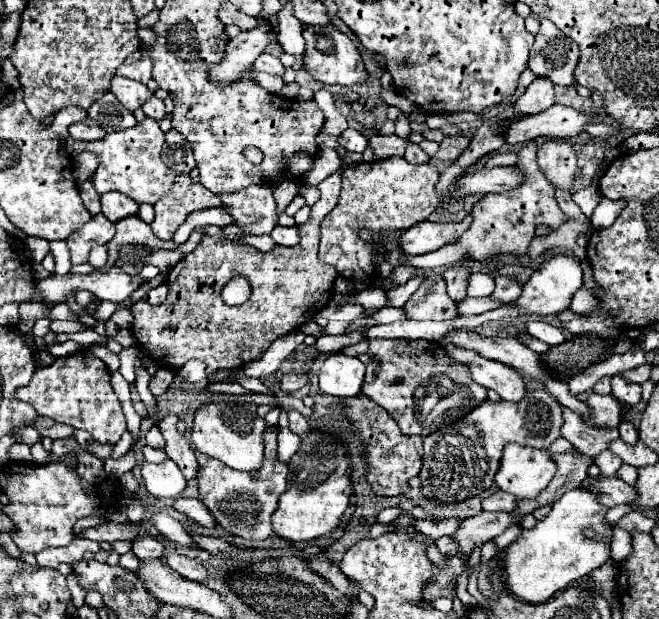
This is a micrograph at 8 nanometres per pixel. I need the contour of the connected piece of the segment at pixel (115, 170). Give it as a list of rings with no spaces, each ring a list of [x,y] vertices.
[[[145,119],[143,123],[137,123],[131,129],[115,131],[105,135],[99,141],[78,141],[68,137],[66,151],[75,156],[83,151],[93,151],[99,155],[101,165],[97,167],[93,175],[93,187],[99,195],[109,191],[119,191],[127,197],[131,197],[135,203],[157,203],[175,183],[177,173],[173,173],[163,161],[161,161],[161,147],[163,147],[165,133],[161,131],[157,121]]]

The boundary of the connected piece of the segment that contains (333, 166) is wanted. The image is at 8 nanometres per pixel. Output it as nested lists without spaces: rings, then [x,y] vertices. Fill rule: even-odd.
[[[323,149],[317,153],[317,161],[313,169],[309,171],[309,177],[305,177],[307,185],[319,185],[325,177],[333,175],[341,167],[341,159],[333,149]]]

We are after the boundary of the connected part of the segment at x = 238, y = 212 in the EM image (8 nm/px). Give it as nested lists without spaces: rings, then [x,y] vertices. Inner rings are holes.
[[[251,185],[239,193],[219,197],[227,211],[235,217],[235,225],[251,235],[267,235],[277,225],[275,201],[267,185]]]

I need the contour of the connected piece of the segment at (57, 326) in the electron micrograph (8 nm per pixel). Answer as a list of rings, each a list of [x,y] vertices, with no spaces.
[[[51,319],[49,329],[51,329],[53,333],[77,333],[77,331],[85,331],[87,327],[81,325],[81,323],[75,323],[75,321],[59,321],[59,319]]]

